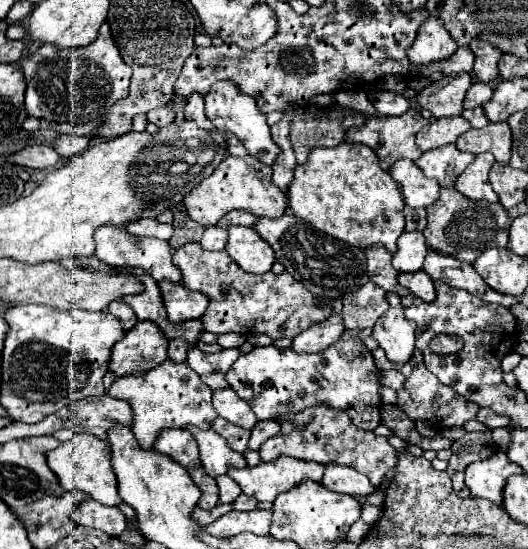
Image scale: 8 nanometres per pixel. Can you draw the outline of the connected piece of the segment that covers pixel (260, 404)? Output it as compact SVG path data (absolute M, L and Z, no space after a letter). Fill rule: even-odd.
M349 338L339 340L317 354L297 354L291 348L279 350L275 346L253 348L249 354L241 354L233 362L225 378L229 386L249 402L257 422L281 420L309 406L329 404L347 412L357 428L375 430L381 424L381 384L377 376L379 370L373 362L373 354L359 338Z

